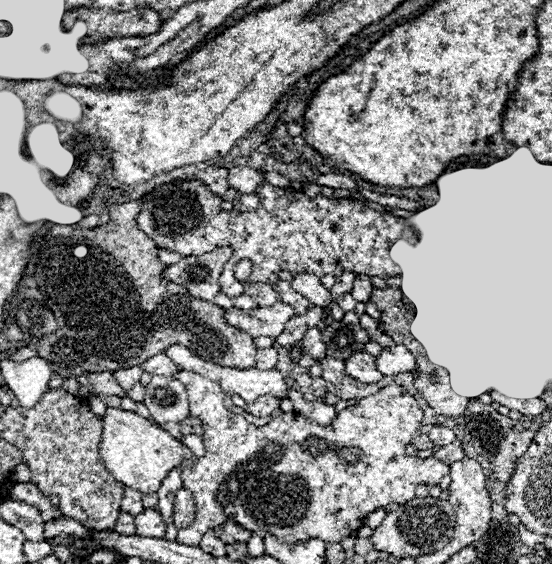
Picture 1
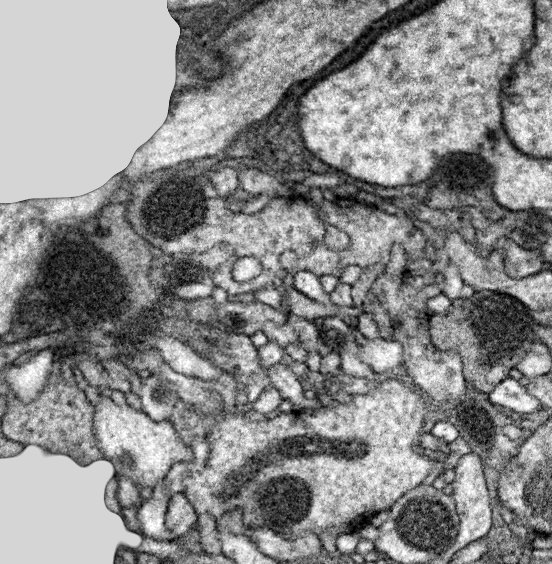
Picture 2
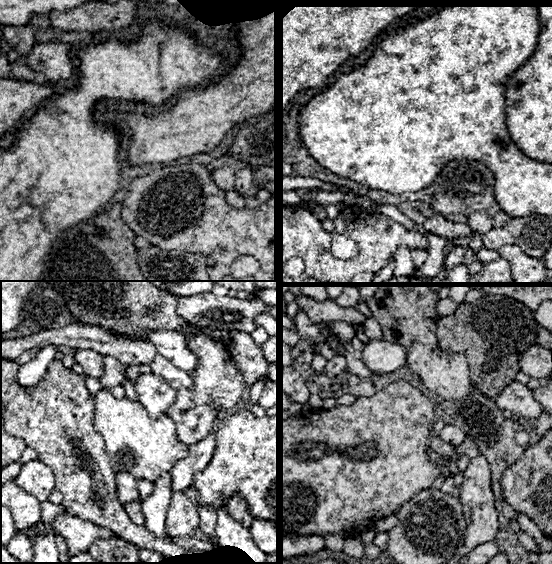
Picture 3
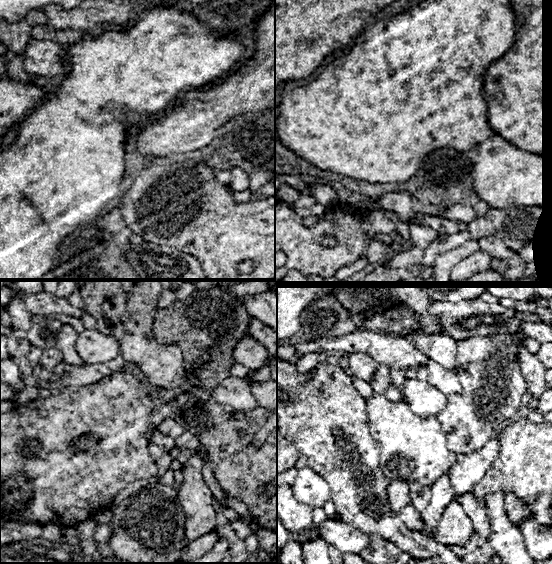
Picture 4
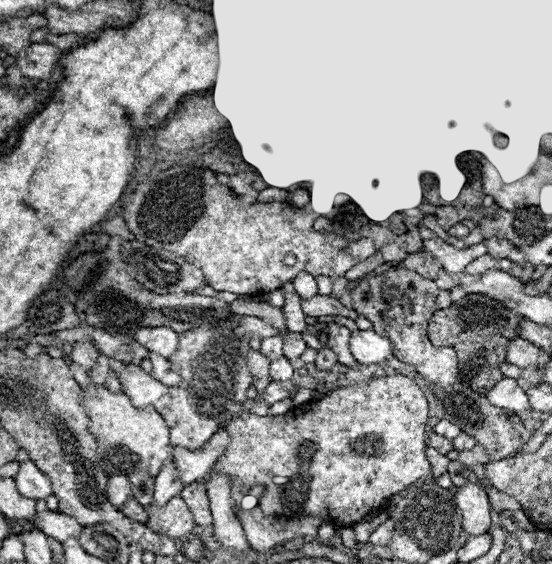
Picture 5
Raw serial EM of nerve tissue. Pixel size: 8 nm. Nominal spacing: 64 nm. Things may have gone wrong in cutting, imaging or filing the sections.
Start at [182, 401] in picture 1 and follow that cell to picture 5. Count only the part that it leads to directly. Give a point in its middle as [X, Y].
[143, 391]

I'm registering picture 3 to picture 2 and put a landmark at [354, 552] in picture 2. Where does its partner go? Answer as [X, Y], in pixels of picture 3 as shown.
[361, 556]

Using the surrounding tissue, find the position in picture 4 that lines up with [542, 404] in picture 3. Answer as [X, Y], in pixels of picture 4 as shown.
[259, 398]

